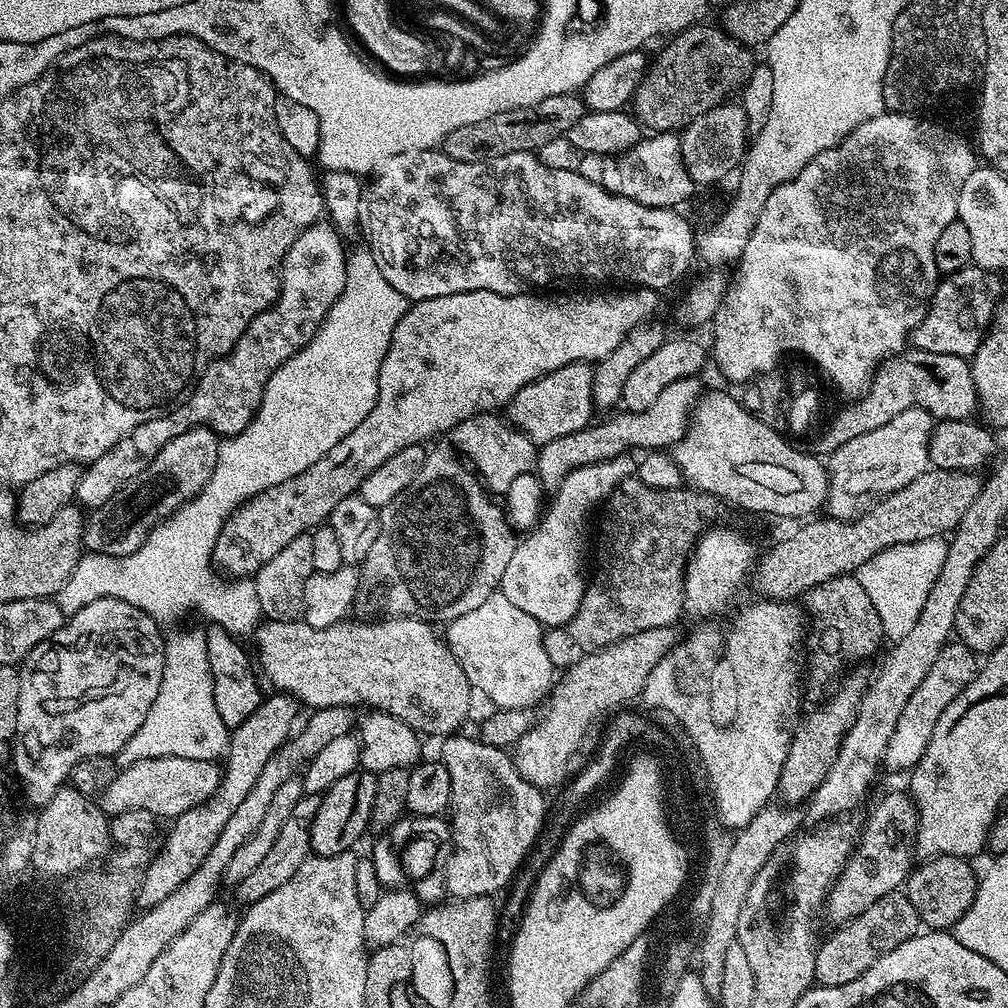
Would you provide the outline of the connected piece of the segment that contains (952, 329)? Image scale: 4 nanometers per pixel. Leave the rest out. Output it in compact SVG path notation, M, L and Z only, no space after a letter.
M969 266L945 275L936 285L936 293L928 304L928 312L913 330L910 344L913 349L934 354L954 354L970 358L984 341L984 333L996 314L1001 299L1000 284L995 275L980 267Z

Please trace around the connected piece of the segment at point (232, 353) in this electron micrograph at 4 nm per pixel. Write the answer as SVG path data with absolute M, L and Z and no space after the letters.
M331 222L311 224L306 230L302 230L302 234L298 234L298 238L294 238L290 250L286 250L284 261L280 264L280 293L276 296L276 301L253 318L250 326L246 326L242 338L238 338L238 342L225 356L212 361L200 373L186 399L180 402L185 404L177 403L171 410L165 411L163 416L150 418L150 422L142 422L142 426L134 426L130 435L123 436L117 444L110 446L110 450L106 450L106 454L102 454L102 458L91 461L81 471L80 481L76 487L76 500L85 509L91 510L102 506L102 502L110 499L123 484L130 482L130 478L142 474L142 470L146 470L146 466L150 466L150 462L158 458L158 450L162 450L166 442L178 438L178 434L186 434L186 430L191 428L209 428L214 430L217 436L227 438L237 436L242 430L246 430L246 426L250 426L262 402L266 382L272 377L274 370L278 370L278 366L285 364L291 356L298 354L298 350L302 350L311 342L326 314L342 294L346 282L346 247L344 248L340 239L341 233Z

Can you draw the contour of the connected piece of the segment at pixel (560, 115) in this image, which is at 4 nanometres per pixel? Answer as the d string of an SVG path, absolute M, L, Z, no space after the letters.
M579 95L551 96L534 102L534 106L522 106L518 110L506 110L502 114L490 114L482 122L470 122L470 126L458 126L446 134L442 150L458 162L486 162L490 158L502 158L502 154L515 152L539 153L546 142L567 136L570 126L585 114L583 99Z

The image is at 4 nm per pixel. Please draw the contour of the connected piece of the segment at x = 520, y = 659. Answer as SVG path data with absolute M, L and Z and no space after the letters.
M502 594L486 598L482 606L462 614L447 628L446 646L462 666L468 683L479 695L488 696L497 709L531 709L552 686L554 665L546 654L542 626L526 610L518 610L510 598Z

